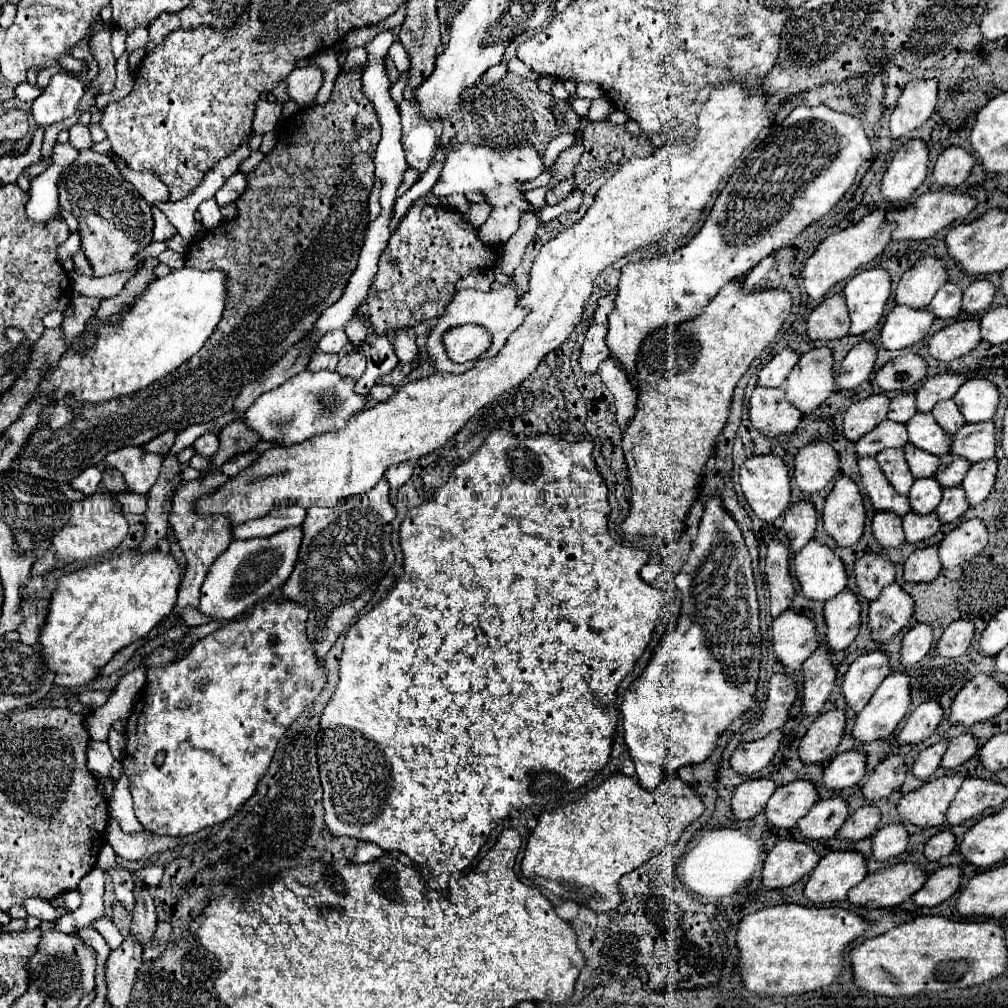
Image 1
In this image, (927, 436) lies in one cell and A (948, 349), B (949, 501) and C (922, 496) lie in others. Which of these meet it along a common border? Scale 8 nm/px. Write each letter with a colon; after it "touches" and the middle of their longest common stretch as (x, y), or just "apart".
A: apart
B: apart
C: apart

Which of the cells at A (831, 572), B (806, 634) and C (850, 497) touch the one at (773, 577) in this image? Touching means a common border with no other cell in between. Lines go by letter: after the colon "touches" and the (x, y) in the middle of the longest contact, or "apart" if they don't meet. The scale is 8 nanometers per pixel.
A: touches (791, 569)
B: touches (780, 613)
C: apart

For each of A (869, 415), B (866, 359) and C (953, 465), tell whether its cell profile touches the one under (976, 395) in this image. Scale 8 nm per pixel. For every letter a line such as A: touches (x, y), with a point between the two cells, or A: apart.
A: apart
B: apart
C: apart

